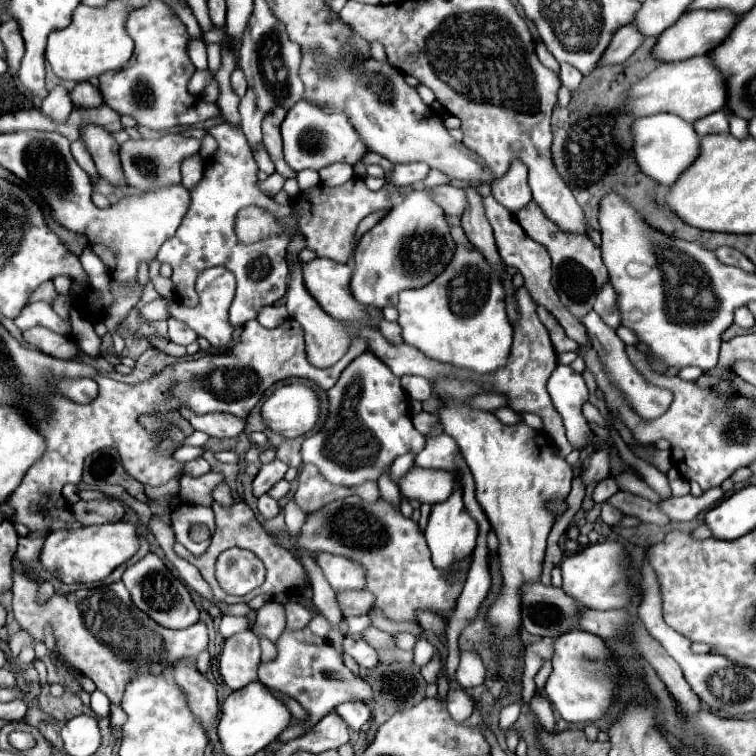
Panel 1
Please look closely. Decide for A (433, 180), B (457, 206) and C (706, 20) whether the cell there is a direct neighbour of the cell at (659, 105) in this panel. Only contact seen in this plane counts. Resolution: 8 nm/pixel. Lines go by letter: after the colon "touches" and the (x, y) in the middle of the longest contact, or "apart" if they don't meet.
A: apart
B: apart
C: touches (685, 58)

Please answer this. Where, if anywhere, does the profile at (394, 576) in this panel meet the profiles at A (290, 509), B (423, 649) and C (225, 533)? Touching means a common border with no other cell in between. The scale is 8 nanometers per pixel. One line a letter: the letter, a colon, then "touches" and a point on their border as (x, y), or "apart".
A: touches (299, 529)
B: apart
C: touches (282, 546)

